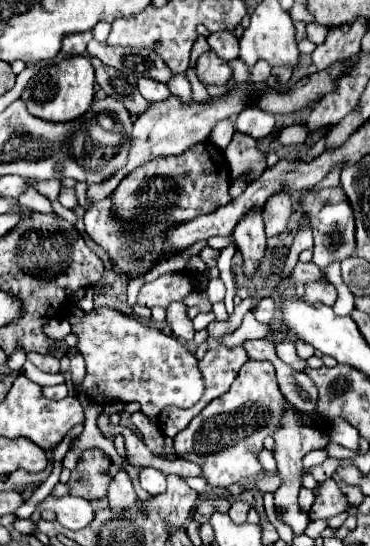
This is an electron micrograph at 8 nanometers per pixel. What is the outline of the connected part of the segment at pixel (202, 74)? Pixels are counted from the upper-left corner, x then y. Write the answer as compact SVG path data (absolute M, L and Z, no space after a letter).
M205 52L195 66L197 78L203 86L221 86L227 84L231 80L231 66L227 62L223 62L221 58L217 58L213 52Z

